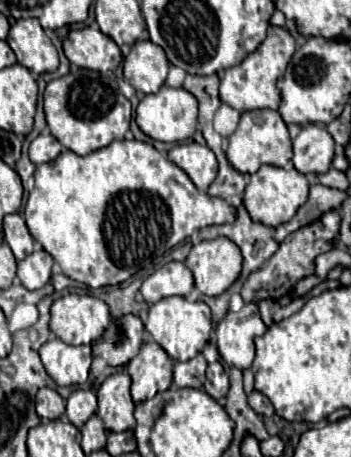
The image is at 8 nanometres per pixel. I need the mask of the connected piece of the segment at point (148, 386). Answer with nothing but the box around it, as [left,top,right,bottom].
[126,343,174,403]

